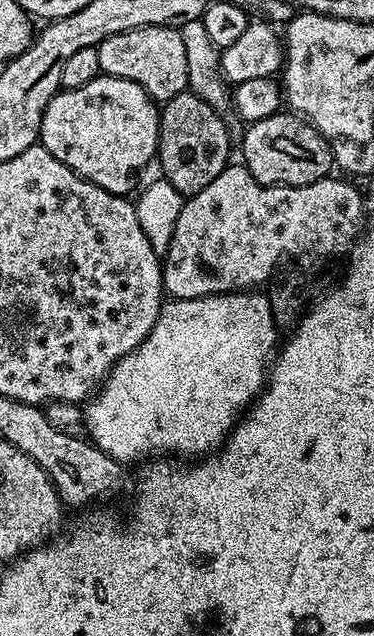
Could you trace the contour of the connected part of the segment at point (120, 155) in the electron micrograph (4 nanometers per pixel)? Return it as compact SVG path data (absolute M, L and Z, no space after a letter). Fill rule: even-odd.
M101 75L77 89L61 89L54 99L50 99L42 115L39 144L50 151L54 159L64 161L66 167L73 169L85 181L117 195L128 195L131 194L136 176L151 161L153 164L159 134L160 109L151 95L130 79Z

